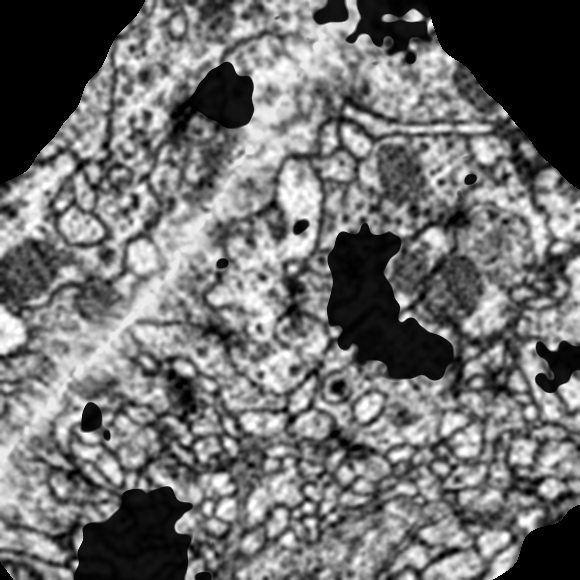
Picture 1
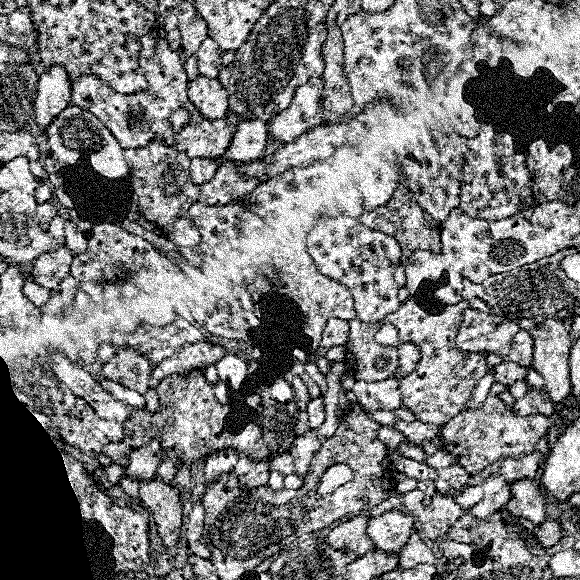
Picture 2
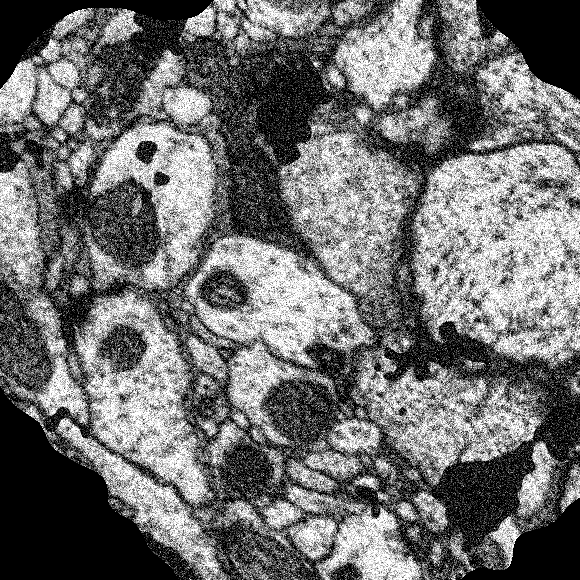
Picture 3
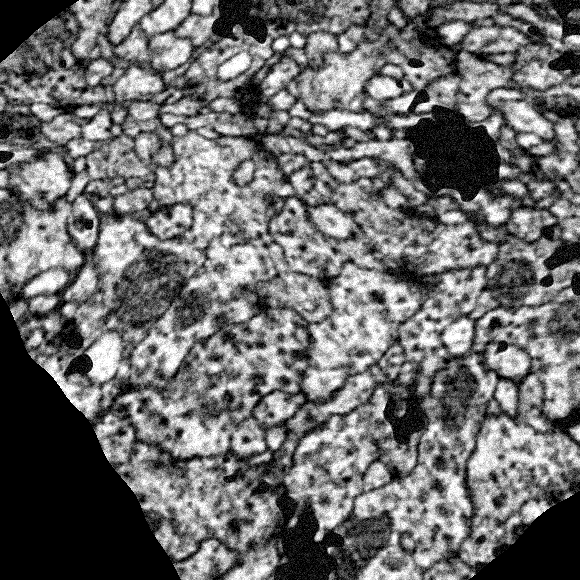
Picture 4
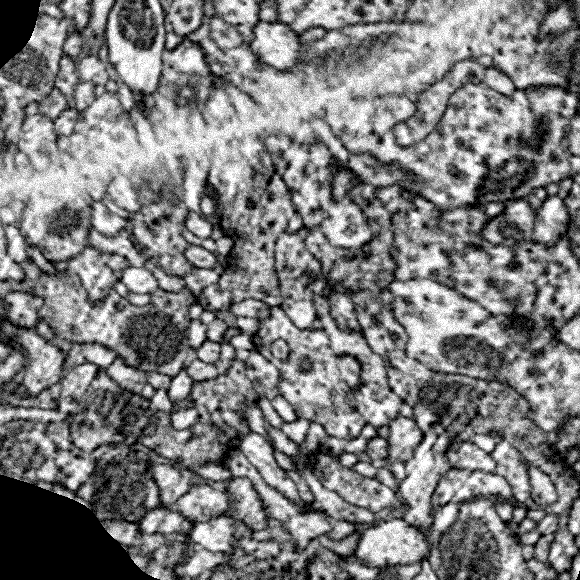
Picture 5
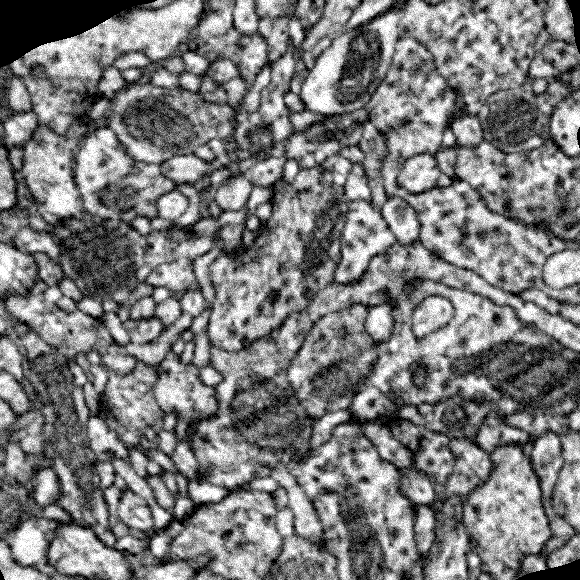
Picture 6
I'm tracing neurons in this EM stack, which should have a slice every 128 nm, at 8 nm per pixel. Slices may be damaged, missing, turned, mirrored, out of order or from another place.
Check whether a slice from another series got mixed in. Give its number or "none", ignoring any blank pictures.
3

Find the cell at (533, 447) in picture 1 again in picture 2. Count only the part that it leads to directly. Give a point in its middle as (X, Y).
(495, 495)

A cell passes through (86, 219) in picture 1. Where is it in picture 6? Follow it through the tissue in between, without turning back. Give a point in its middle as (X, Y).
(420, 173)

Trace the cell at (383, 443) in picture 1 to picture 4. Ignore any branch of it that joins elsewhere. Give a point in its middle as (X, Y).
(201, 175)

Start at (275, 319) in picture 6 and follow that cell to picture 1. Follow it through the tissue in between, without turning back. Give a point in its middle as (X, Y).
(204, 348)

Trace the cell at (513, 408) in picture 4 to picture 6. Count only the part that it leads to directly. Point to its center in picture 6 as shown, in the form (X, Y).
(467, 132)

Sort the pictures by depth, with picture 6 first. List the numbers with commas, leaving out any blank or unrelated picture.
6, 5, 2, 4, 1

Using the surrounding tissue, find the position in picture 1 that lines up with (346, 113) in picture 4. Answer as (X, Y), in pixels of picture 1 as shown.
(256, 479)

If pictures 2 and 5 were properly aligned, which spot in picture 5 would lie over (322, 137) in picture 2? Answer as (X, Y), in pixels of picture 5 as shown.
(362, 148)

